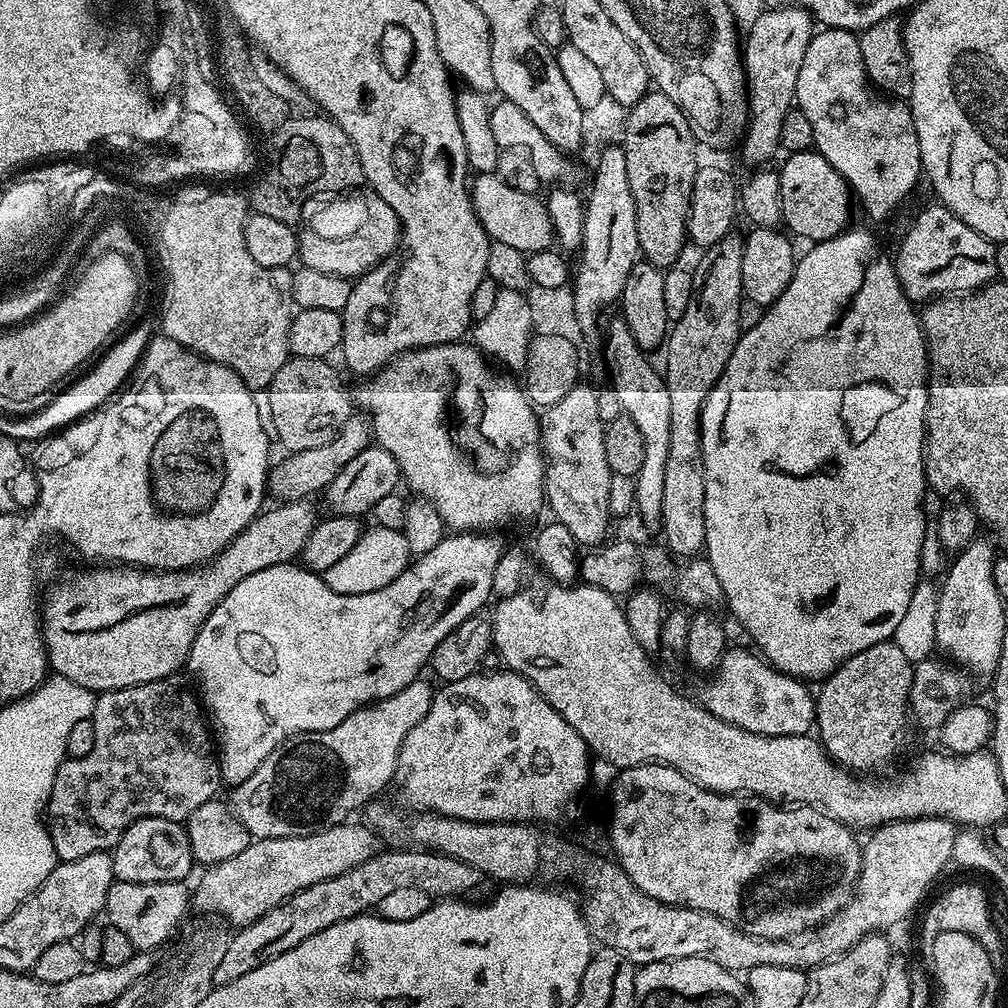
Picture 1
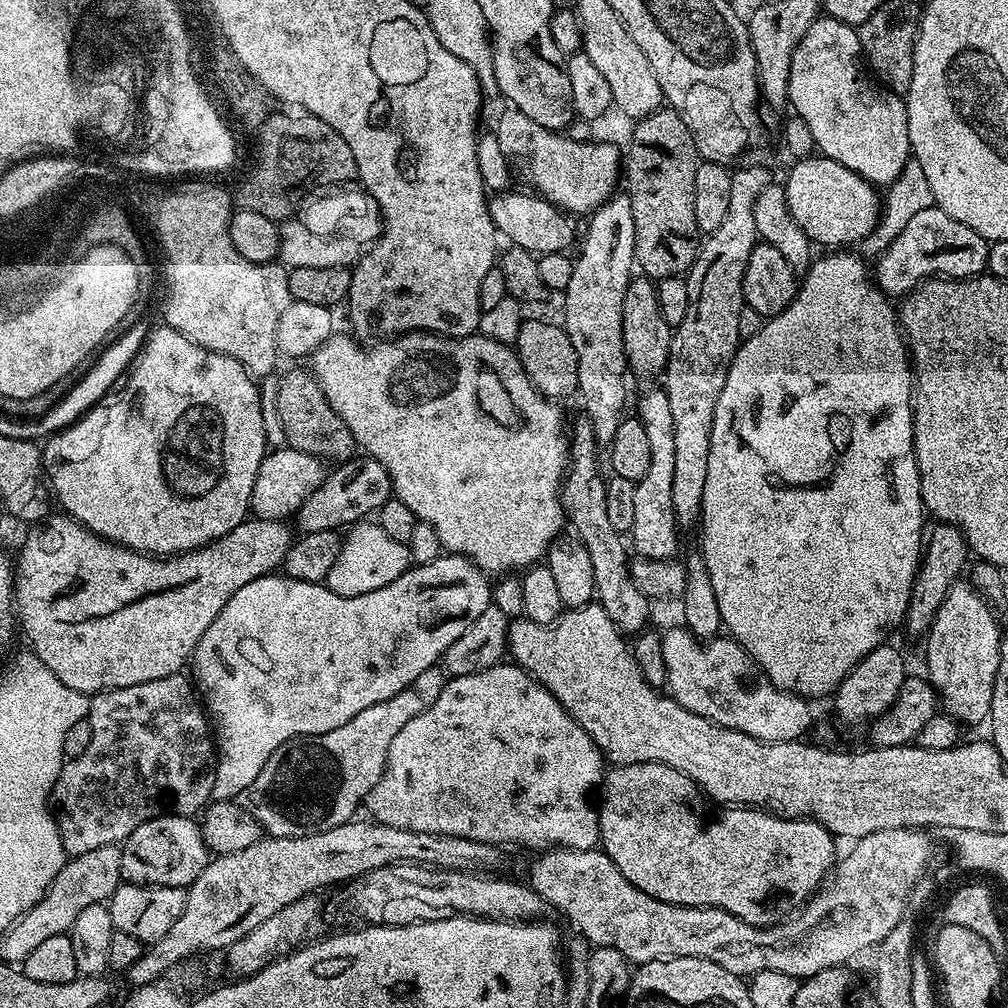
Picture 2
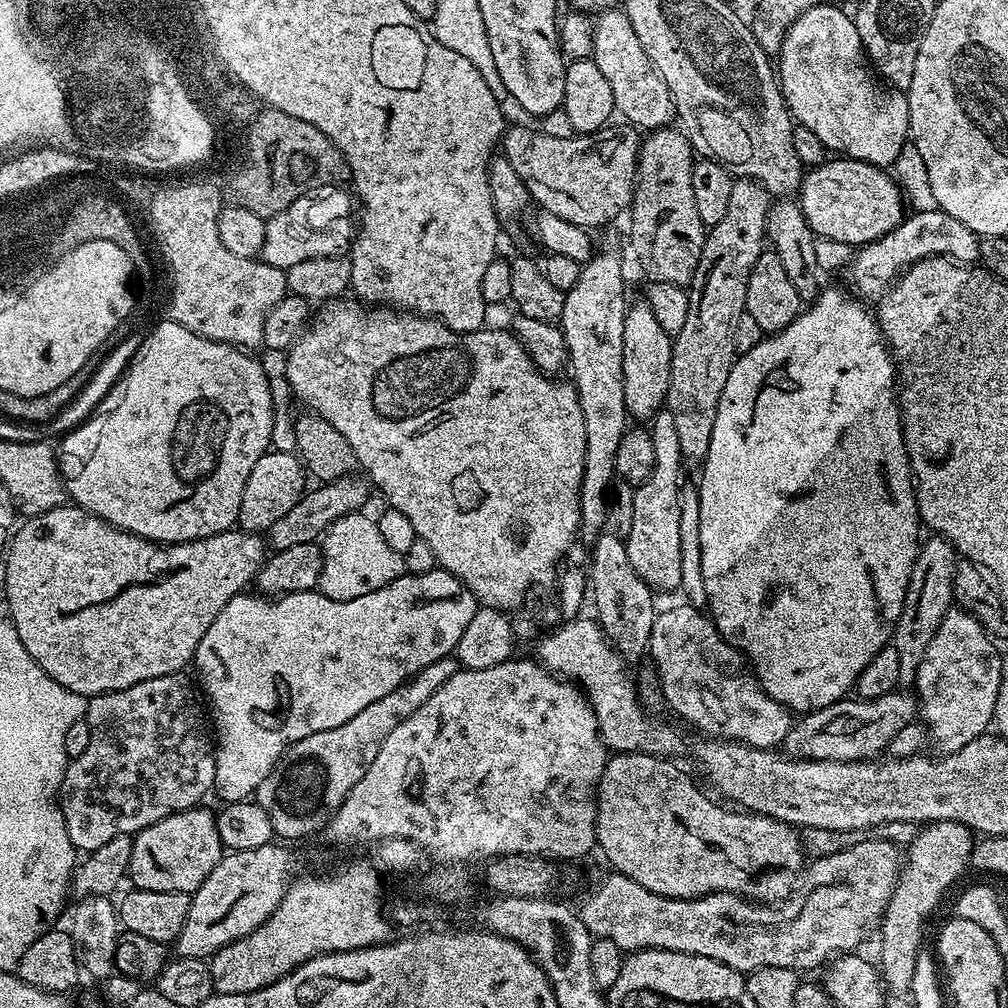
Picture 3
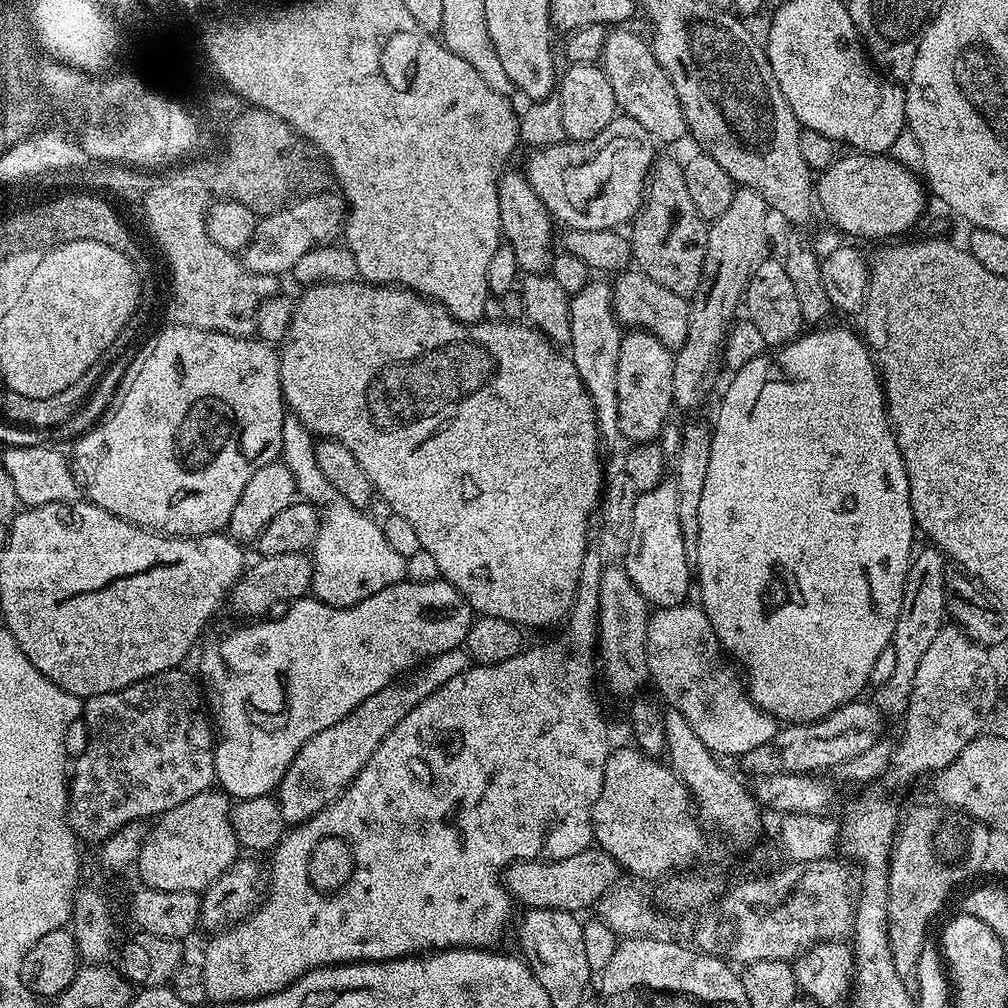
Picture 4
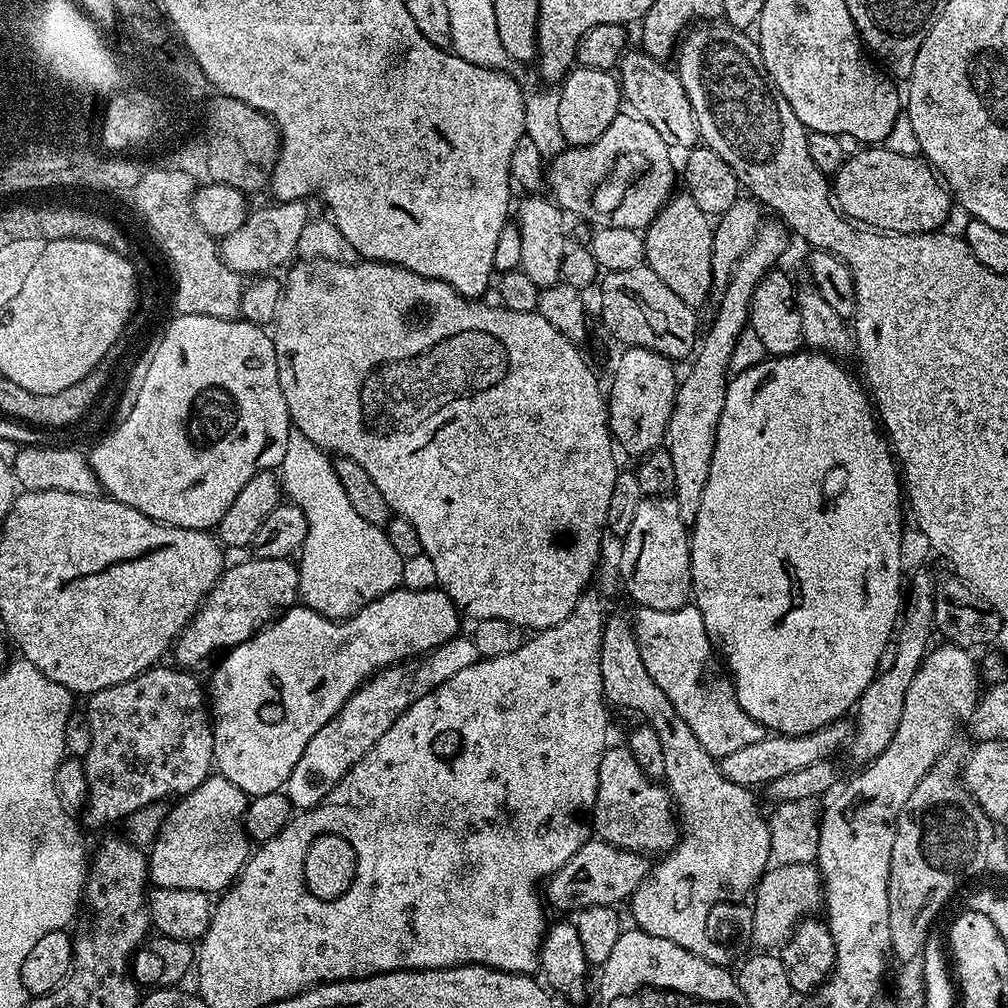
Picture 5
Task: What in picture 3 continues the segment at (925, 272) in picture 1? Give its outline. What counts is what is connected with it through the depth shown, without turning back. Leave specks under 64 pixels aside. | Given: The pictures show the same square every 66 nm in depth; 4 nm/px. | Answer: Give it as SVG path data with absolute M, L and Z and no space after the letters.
M939 210L912 212L905 215L904 221L890 234L861 244L853 251L856 253L852 256L852 264L844 268L843 283L857 297L879 298L891 288L905 268L911 268L918 261L931 256L946 256L949 260L957 260L959 264L975 265L980 258L980 242L981 237L962 226L958 218L950 218L950 214Z

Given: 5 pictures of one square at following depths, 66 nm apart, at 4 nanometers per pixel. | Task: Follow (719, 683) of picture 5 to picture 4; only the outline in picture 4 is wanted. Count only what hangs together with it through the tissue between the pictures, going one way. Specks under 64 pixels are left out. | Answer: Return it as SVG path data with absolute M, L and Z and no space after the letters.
M685 602L673 608L658 608L651 613L648 622L648 675L651 683L656 683L655 691L662 700L664 695L663 703L668 708L678 710L678 714L682 714L682 718L690 722L694 734L698 734L698 738L702 738L702 742L706 742L706 746L717 757L739 758L762 746L762 742L770 742L770 738L774 738L776 733L778 721L752 701L738 672L736 677L735 670L731 668L733 665L724 664L723 659L725 657L722 655L720 640L714 634L703 608L695 603Z

